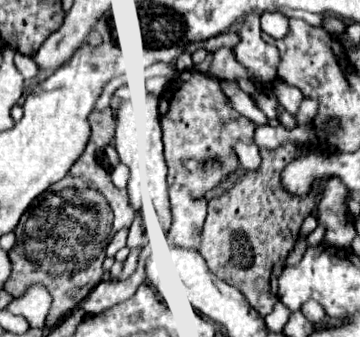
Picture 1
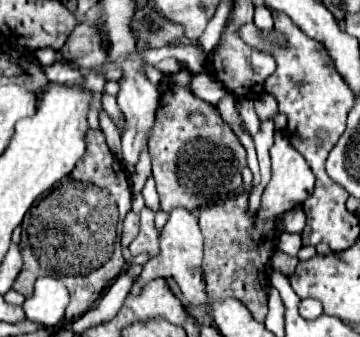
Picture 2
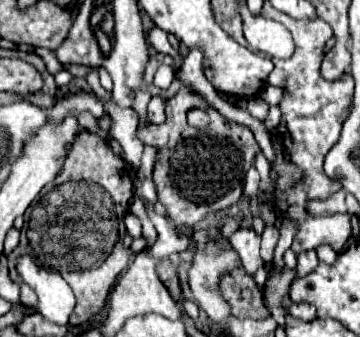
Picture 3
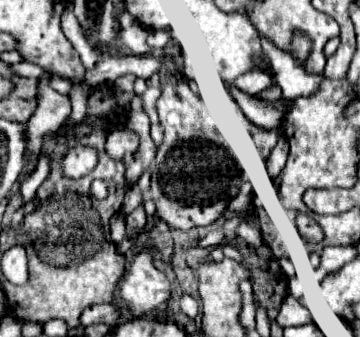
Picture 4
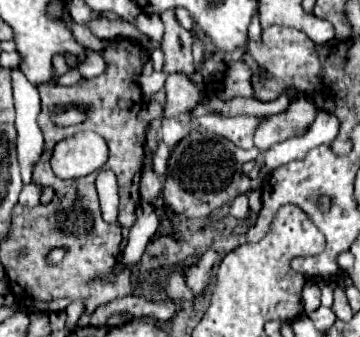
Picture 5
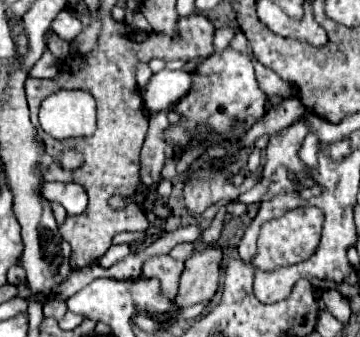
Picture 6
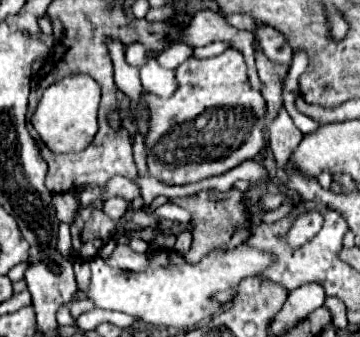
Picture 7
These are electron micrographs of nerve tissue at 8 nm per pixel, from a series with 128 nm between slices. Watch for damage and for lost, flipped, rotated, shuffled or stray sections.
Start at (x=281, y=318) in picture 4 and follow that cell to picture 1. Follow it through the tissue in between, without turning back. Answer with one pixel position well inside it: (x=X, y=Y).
(x=312, y=311)

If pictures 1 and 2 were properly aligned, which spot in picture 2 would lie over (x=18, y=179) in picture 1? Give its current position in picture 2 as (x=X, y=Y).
(x=25, y=179)

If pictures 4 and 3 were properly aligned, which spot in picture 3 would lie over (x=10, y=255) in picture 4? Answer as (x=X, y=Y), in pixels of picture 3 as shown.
(x=18, y=250)

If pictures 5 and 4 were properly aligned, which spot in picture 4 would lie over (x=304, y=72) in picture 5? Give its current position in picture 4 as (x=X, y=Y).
(x=311, y=68)

